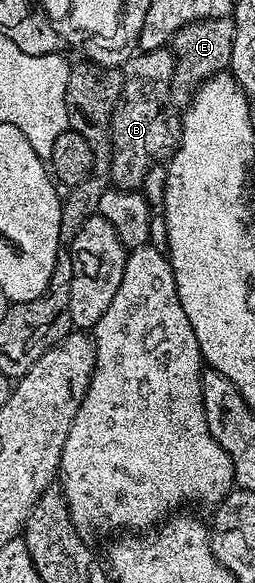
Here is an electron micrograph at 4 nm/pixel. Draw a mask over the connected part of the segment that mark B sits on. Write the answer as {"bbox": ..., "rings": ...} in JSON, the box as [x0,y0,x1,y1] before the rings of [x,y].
{"bbox":[111,48,182,190],"rings":[[[168,48],[140,50],[122,67],[124,91],[112,114],[111,127],[111,185],[117,190],[140,190],[154,163],[172,157],[182,129],[181,115],[170,96],[175,67],[175,53]]]}

